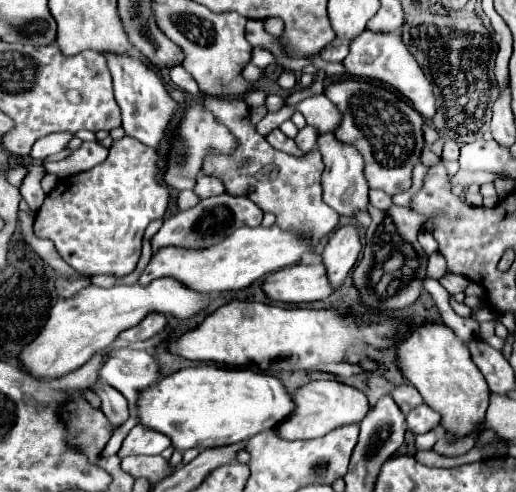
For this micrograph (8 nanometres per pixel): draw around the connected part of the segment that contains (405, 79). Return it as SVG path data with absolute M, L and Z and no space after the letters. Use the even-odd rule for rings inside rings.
M364 30L362 34L358 34L352 40L350 54L344 60L344 68L352 76L380 80L380 82L386 82L386 84L394 86L406 98L412 100L414 110L418 110L428 120L434 118L434 114L436 114L434 88L432 88L430 80L426 78L426 74L422 72L422 68L416 62L416 58L408 52L408 48L406 48L406 44L404 44L400 34L396 34L396 32L370 32L370 30Z

